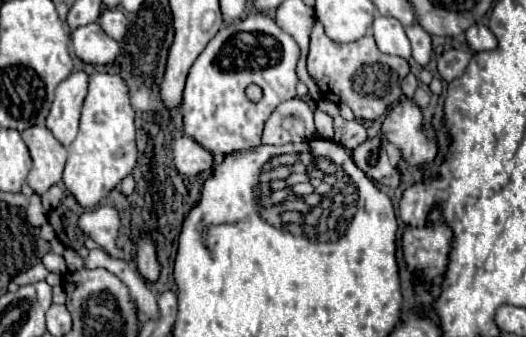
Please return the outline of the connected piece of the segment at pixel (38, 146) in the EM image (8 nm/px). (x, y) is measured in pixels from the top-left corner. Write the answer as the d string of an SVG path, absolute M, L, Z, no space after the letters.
M33 125L21 133L33 157L33 169L27 175L27 183L37 195L43 195L49 187L61 181L61 173L67 159L67 149L53 137L47 127Z

